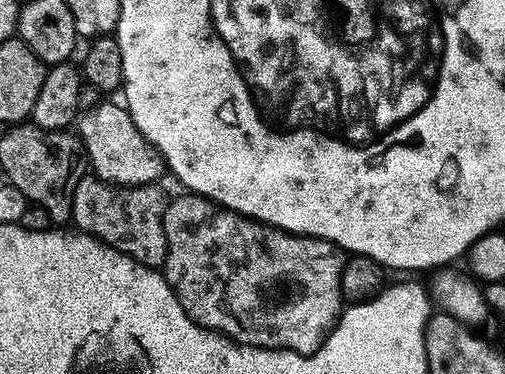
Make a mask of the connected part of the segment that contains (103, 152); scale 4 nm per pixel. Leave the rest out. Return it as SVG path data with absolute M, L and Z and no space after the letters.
M99 102L93 111L85 112L77 123L76 134L86 150L89 170L104 182L119 187L144 187L157 184L162 171L164 175L162 154L142 136L140 129L136 129L136 121L132 121L125 106Z

